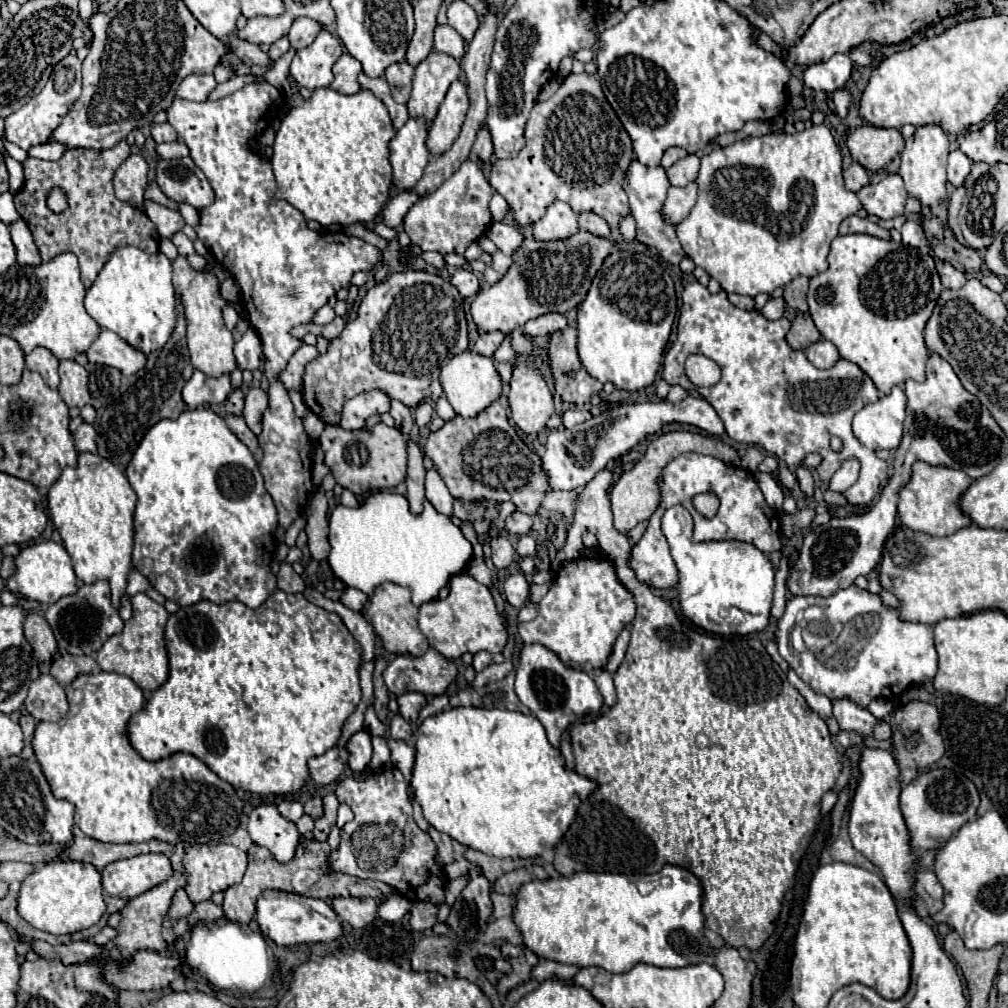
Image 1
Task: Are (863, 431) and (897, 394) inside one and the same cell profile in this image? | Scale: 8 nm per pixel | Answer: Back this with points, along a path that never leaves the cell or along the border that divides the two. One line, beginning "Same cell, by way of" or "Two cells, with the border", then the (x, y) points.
Same cell, by way of (863, 424)

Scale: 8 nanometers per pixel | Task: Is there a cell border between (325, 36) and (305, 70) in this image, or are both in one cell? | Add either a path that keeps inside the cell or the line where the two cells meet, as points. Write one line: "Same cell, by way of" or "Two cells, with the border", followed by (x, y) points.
Same cell, by way of (314, 53)

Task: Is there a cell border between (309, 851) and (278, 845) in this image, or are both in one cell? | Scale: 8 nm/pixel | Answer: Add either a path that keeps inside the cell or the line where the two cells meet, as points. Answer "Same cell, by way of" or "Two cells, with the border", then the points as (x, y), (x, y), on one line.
Two cells, with the border (254, 845), (267, 848), (278, 862), (285, 864), (294, 858), (299, 843)

